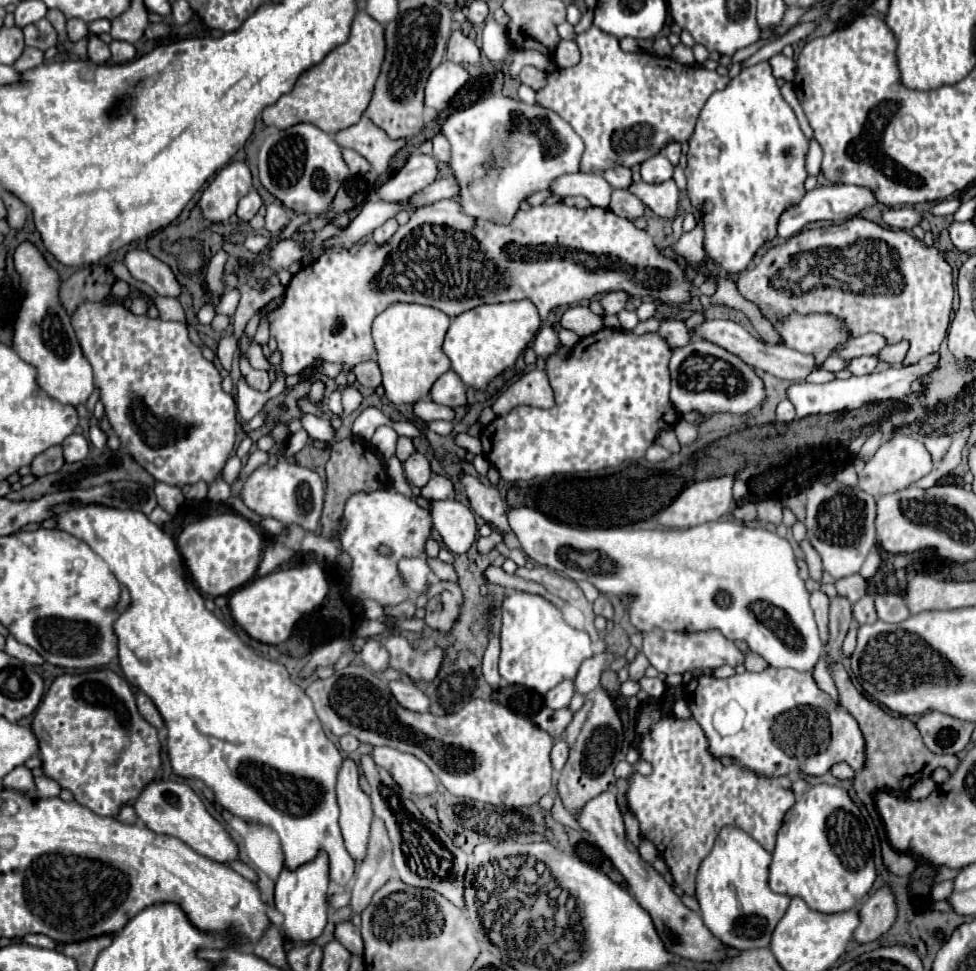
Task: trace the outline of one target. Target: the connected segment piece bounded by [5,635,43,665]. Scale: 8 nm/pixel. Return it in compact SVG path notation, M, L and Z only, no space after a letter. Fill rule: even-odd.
M13 635L7 637L5 651L7 651L11 657L15 657L15 659L19 659L19 661L25 661L25 663L31 663L31 665L41 665L41 663L43 663L43 657L41 657L35 649L31 649L29 645L19 643Z

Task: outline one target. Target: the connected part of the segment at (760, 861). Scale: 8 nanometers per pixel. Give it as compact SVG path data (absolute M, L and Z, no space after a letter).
M723 827L721 833L717 835L717 841L711 849L711 853L701 861L701 867L697 871L697 885L695 885L695 897L701 905L701 917L703 923L709 927L709 931L723 941L725 945L733 949L753 949L753 947L767 947L771 933L775 925L779 923L779 917L783 917L791 897L789 895L779 895L769 889L767 877L769 877L769 863L771 855L745 831L739 827Z

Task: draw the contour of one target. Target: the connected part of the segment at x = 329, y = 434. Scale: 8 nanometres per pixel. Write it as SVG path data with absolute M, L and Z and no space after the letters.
M311 413L301 415L301 425L303 429L309 433L311 439L325 439L325 441L333 441L335 437L335 429L331 425L331 419L327 415L317 417Z

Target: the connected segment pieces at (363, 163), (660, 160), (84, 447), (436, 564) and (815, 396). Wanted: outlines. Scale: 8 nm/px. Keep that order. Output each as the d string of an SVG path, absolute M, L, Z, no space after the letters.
M343 149L343 159L345 159L345 163L347 163L347 167L349 167L349 171L353 175L367 173L371 169L369 161L363 155L359 155L357 151L353 151L353 149Z
M657 153L641 163L641 177L645 183L663 183L673 177L673 165L663 153Z
M73 433L71 437L67 437L63 441L63 455L67 463L75 463L75 461L83 461L89 453L89 443L83 435Z
M423 551L423 557L425 557L427 565L431 567L431 571L433 571L439 579L443 579L443 581L457 581L455 571L453 571L453 567L451 567L451 565L443 563L439 557L429 557L425 551Z
M931 353L923 357L919 363L913 365L903 365L899 369L891 367L883 373L871 373L863 377L849 377L849 379L833 379L829 383L813 385L813 383L795 383L787 389L789 401L797 409L797 417L807 417L813 413L837 413L837 411L853 411L853 409L863 409L871 403L881 403L881 401L903 401L907 397L907 391L915 379L931 375L939 367L939 353Z

